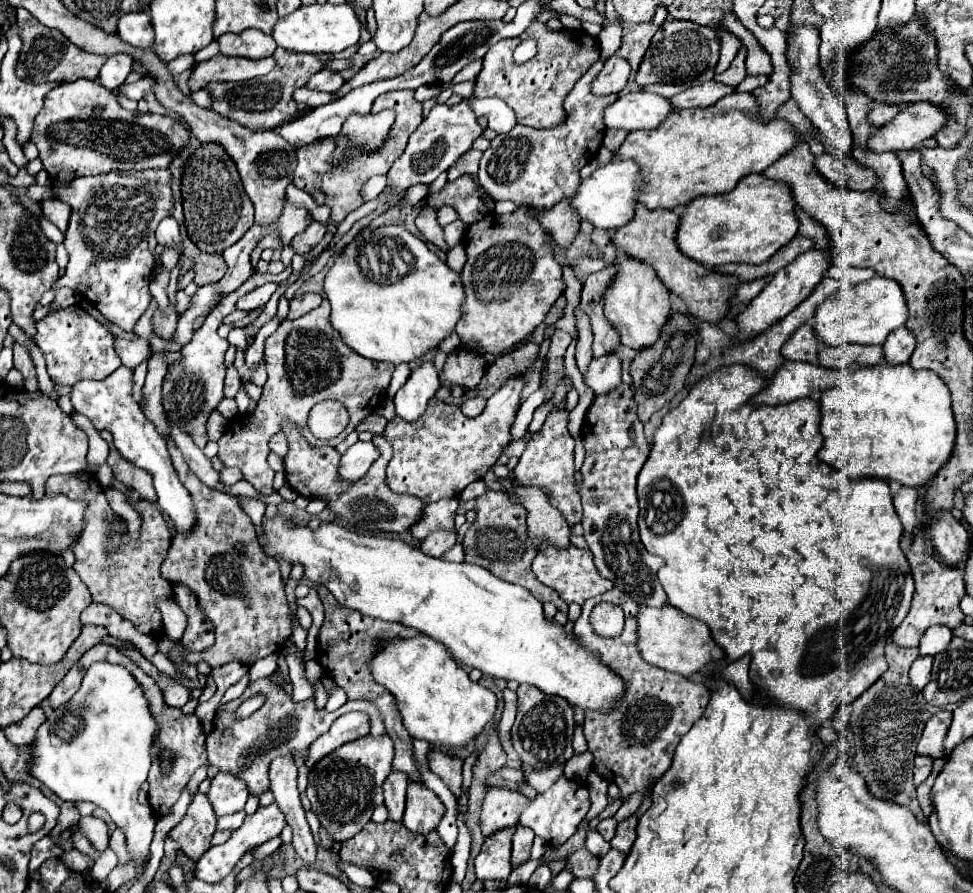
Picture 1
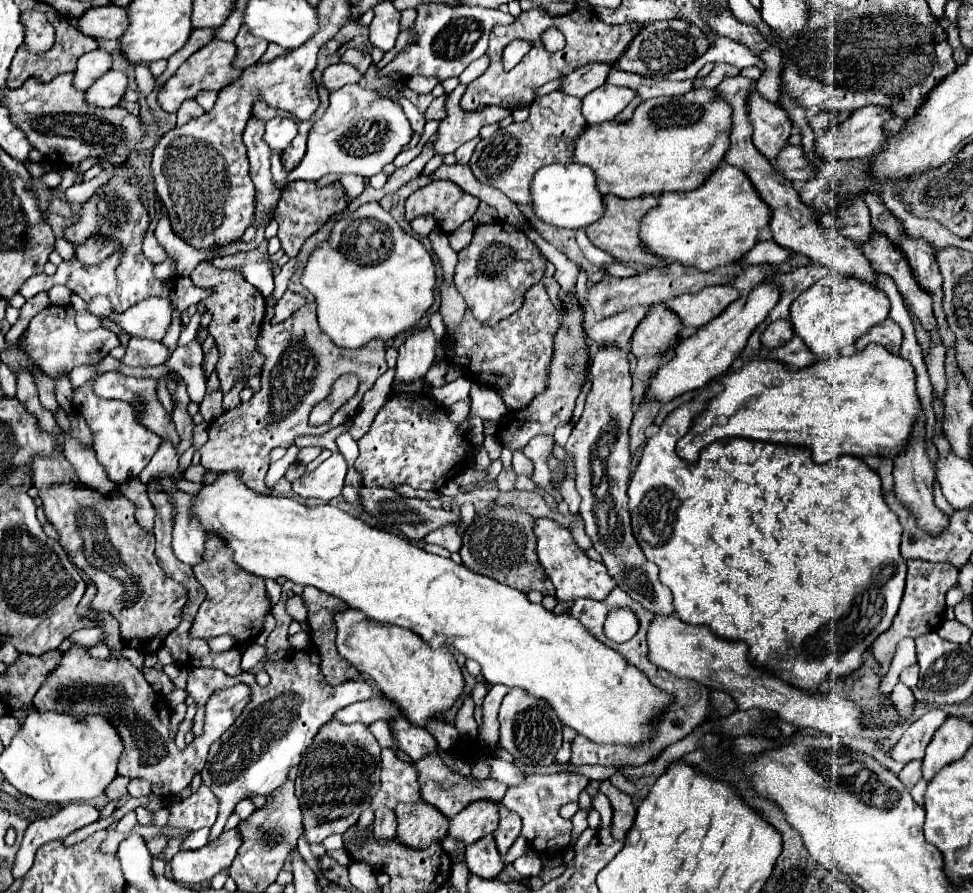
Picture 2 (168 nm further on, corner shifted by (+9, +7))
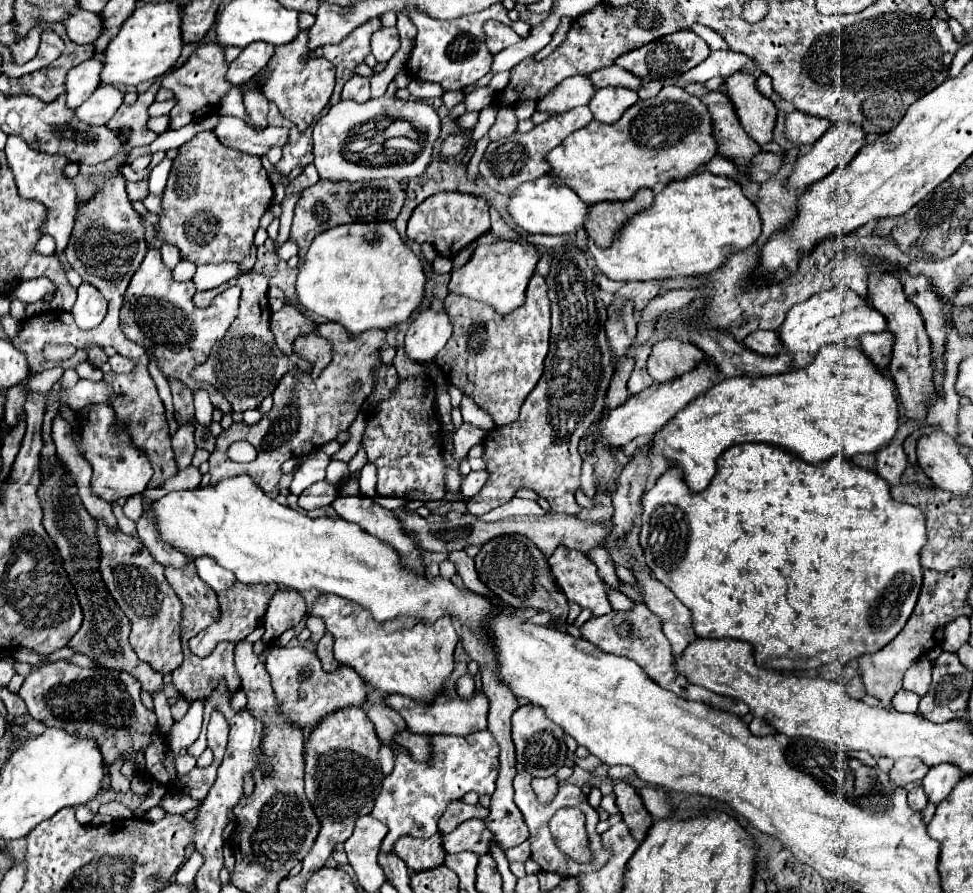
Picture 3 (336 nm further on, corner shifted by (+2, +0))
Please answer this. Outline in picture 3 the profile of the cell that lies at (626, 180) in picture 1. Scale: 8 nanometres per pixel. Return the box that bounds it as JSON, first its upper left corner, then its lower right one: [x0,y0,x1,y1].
[507,175,589,235]

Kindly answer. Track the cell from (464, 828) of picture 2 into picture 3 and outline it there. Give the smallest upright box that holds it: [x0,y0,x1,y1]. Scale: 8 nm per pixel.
[441,819,491,855]

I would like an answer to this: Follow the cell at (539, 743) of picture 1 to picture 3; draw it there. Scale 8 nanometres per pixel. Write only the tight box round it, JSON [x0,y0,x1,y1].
[513,705,567,777]

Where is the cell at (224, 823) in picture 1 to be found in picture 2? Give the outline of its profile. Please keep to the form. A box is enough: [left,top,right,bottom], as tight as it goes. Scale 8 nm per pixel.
[182,828,210,850]

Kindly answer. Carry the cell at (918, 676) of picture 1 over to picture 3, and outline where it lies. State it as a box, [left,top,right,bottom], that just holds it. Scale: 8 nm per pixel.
[891,691,919,713]

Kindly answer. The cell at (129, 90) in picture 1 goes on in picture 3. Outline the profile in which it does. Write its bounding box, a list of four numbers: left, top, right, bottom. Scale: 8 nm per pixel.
[75,87,123,125]

